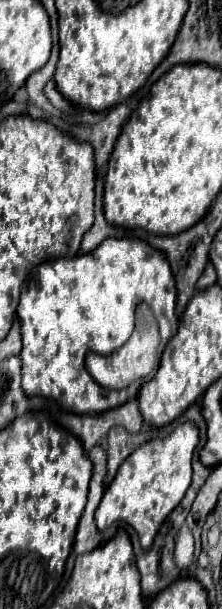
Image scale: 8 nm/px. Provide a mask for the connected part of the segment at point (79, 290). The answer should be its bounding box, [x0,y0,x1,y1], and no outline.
[16,238,178,414]

